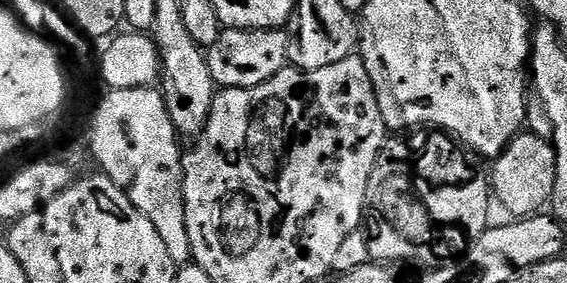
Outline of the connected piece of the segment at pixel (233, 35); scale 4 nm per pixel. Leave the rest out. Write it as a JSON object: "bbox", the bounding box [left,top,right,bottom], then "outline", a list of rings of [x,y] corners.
{"bbox":[207,29,291,88],"outline":[[[235,29],[222,30],[221,35],[207,49],[207,58],[211,77],[218,88],[254,87],[271,81],[291,59],[291,35],[288,30],[271,29]]]}

